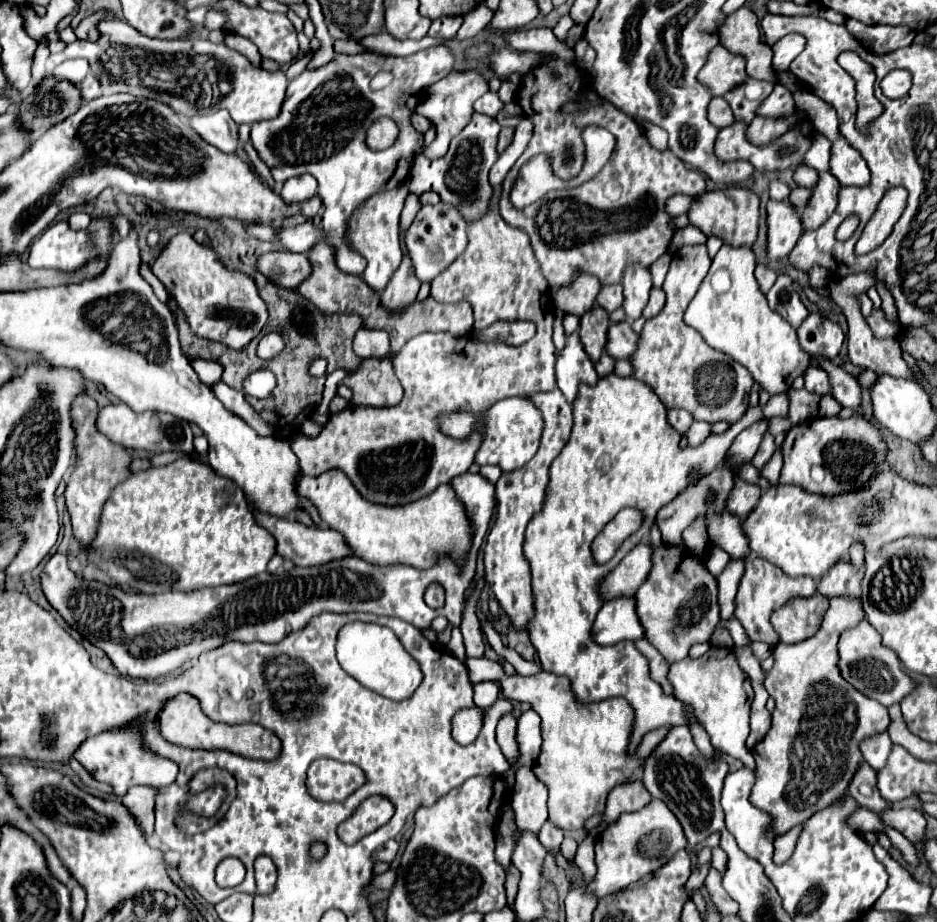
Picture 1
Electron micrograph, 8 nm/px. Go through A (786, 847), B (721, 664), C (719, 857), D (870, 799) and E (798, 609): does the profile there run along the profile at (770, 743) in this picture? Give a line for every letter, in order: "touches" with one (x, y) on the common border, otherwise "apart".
A: touches (789, 829)
B: touches (753, 758)
C: apart
D: touches (854, 776)
E: touches (814, 633)

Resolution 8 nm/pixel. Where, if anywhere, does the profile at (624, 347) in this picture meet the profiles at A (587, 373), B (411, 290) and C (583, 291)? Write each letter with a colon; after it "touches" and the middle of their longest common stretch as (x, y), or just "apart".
A: apart
B: apart
C: apart

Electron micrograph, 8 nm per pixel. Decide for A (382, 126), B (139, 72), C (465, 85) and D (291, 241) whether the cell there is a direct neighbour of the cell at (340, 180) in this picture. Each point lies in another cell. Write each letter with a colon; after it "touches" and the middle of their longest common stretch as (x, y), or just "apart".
A: touches (371, 126)
B: touches (280, 109)
C: touches (429, 86)
D: touches (324, 231)

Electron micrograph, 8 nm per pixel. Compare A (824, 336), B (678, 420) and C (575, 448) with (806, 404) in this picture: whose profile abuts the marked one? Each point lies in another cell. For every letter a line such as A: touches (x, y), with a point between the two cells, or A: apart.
A: apart
B: apart
C: touches (788, 403)

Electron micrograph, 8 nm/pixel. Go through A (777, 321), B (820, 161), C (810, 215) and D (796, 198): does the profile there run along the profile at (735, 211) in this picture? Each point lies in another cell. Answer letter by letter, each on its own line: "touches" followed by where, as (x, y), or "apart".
A: touches (737, 246)
B: apart
C: apart
D: apart

